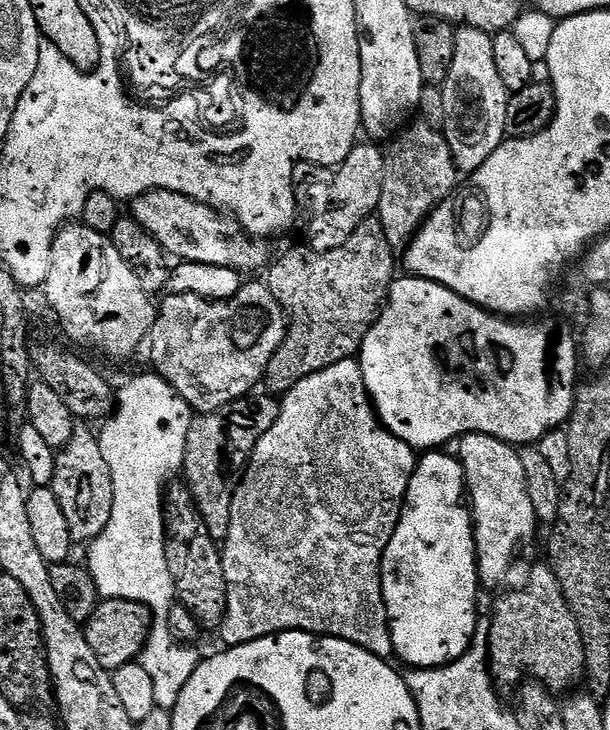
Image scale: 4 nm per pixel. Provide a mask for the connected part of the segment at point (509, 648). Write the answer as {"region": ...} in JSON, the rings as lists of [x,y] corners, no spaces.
{"region":[[[540,562],[536,564],[528,572],[528,577],[524,580],[524,585],[521,588],[516,588],[513,592],[508,592],[496,605],[492,608],[492,616],[490,615],[490,623],[488,626],[488,670],[492,673],[492,679],[497,685],[513,684],[519,685],[525,678],[531,678],[533,681],[539,681],[548,688],[548,691],[553,694],[567,693],[569,690],[575,689],[576,683],[585,679],[584,667],[586,666],[586,650],[582,646],[582,633],[578,630],[578,622],[574,622],[574,614],[570,610],[570,606],[566,602],[566,598],[562,594],[562,586],[558,582],[558,578],[552,573],[551,568],[547,563]]]}

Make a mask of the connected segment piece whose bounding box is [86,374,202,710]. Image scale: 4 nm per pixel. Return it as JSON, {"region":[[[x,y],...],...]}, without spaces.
{"region":[[[151,375],[136,376],[129,384],[118,388],[114,411],[103,421],[104,429],[99,429],[102,455],[106,457],[106,466],[110,466],[110,474],[114,478],[114,510],[110,510],[110,522],[106,530],[102,530],[100,537],[87,545],[86,567],[94,578],[101,597],[138,602],[152,612],[152,629],[148,641],[140,651],[138,662],[142,670],[150,674],[156,707],[170,710],[178,702],[178,694],[182,694],[186,682],[190,682],[190,674],[194,674],[202,659],[199,647],[179,644],[170,634],[168,615],[172,612],[178,597],[174,578],[170,578],[170,566],[166,562],[164,549],[164,493],[166,485],[175,477],[172,475],[175,472],[177,475],[183,469],[186,434],[190,434],[194,413],[190,405],[160,375]]]}

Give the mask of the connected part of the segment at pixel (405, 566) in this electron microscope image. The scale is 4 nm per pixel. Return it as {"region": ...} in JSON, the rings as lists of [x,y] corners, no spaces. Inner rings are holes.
{"region":[[[428,450],[417,459],[400,521],[386,546],[380,567],[392,651],[412,668],[440,668],[449,660],[462,658],[476,633],[476,591],[482,588],[476,572],[476,533],[466,503],[464,468],[455,455],[447,456],[444,452],[447,451]]]}

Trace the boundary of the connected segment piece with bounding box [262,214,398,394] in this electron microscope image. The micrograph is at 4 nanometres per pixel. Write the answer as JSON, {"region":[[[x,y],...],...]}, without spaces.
{"region":[[[373,214],[365,218],[362,226],[358,226],[358,230],[354,230],[354,234],[350,234],[342,246],[325,252],[301,246],[297,252],[286,253],[275,264],[276,261],[267,269],[266,283],[284,308],[288,333],[274,358],[270,358],[262,384],[269,393],[283,394],[302,382],[302,378],[310,378],[310,374],[318,374],[318,370],[326,370],[326,366],[334,366],[334,362],[353,359],[359,353],[366,334],[384,311],[393,280],[397,279],[398,256],[386,238],[386,230],[382,230],[379,215]]]}

